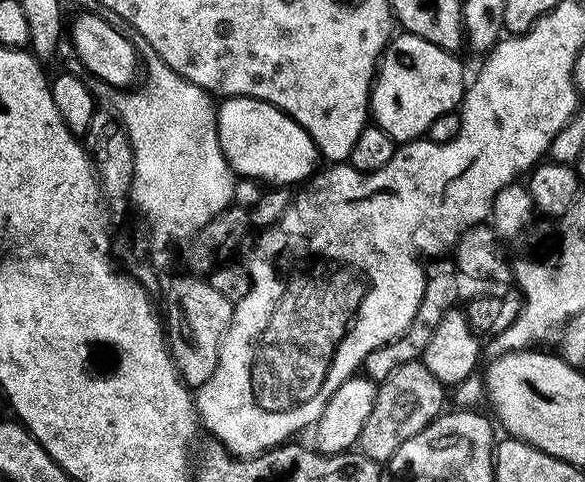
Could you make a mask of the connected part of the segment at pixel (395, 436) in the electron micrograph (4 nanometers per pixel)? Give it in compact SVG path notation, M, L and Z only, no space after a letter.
M409 361L409 365L401 365L401 369L397 369L397 373L393 373L384 383L378 384L378 389L377 397L373 401L373 413L369 413L369 418L361 429L357 447L362 454L368 455L376 463L383 465L397 453L397 449L404 445L409 437L416 436L419 431L425 429L427 425L444 413L443 394L445 394L445 388L441 381L437 381L437 377L433 377L433 373L429 373L429 369L425 369L423 362Z

